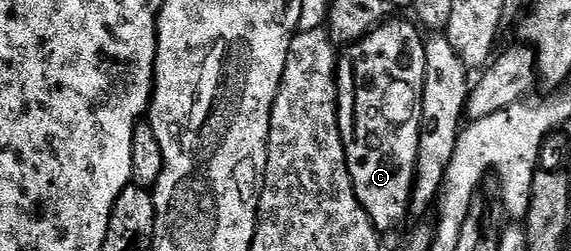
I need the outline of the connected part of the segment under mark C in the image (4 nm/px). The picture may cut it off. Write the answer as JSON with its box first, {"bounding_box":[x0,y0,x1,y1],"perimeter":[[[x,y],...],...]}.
{"bounding_box":[338,18,426,234],"perimeter":[[[390,18],[362,40],[343,47],[340,52],[341,67],[350,71],[350,76],[342,74],[338,77],[338,129],[346,151],[346,165],[354,183],[356,198],[382,234],[386,234],[389,228],[396,227],[402,219],[407,219],[410,191],[414,188],[414,171],[418,165],[426,40],[418,33],[419,25],[414,24]]]}

